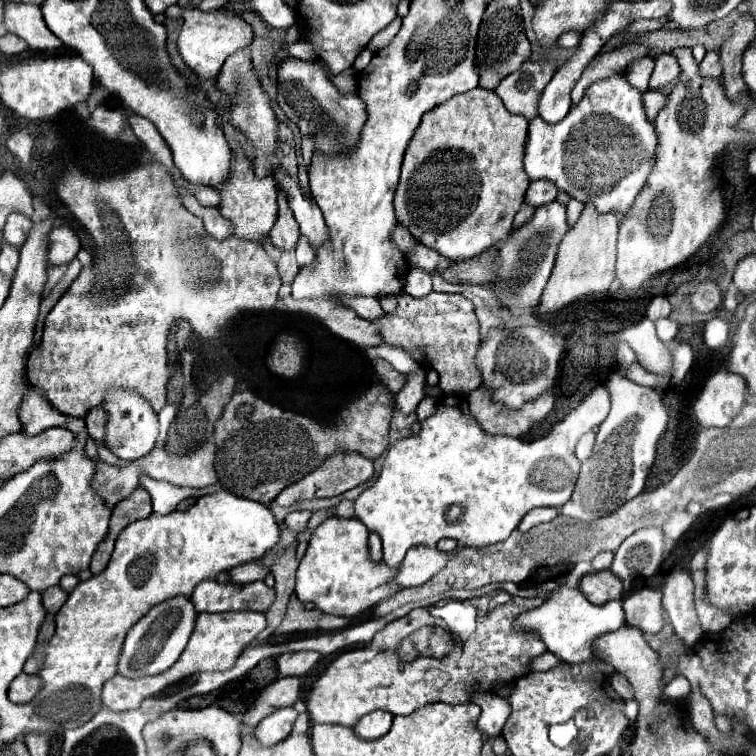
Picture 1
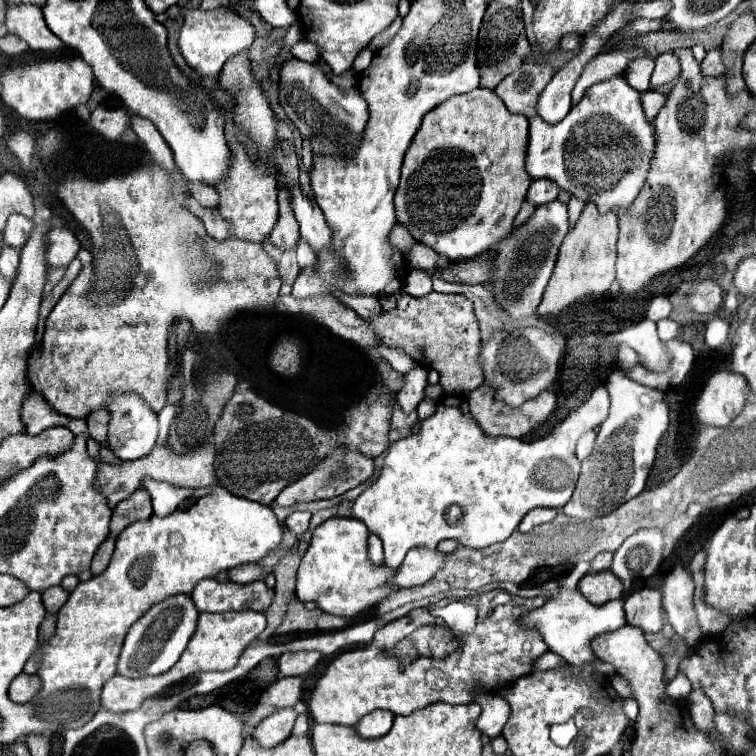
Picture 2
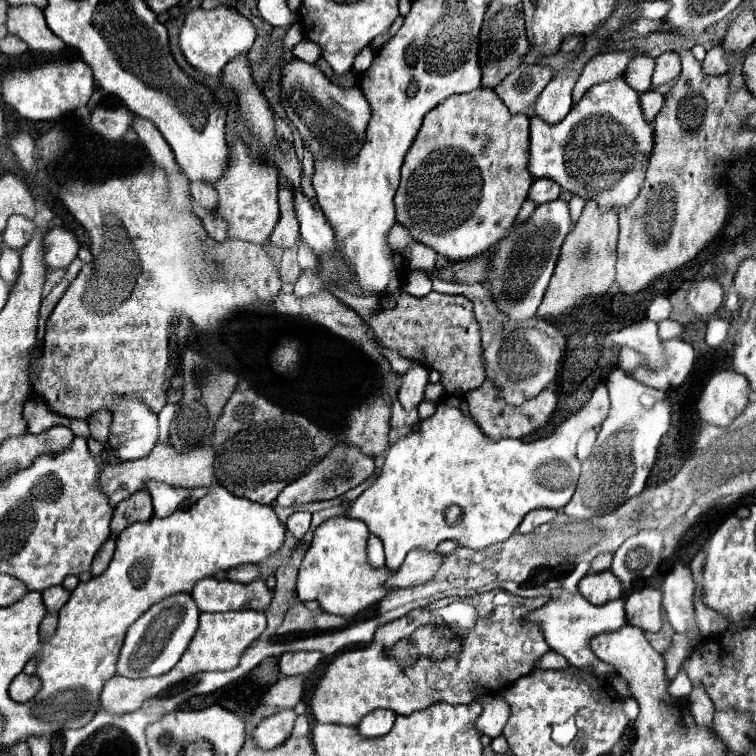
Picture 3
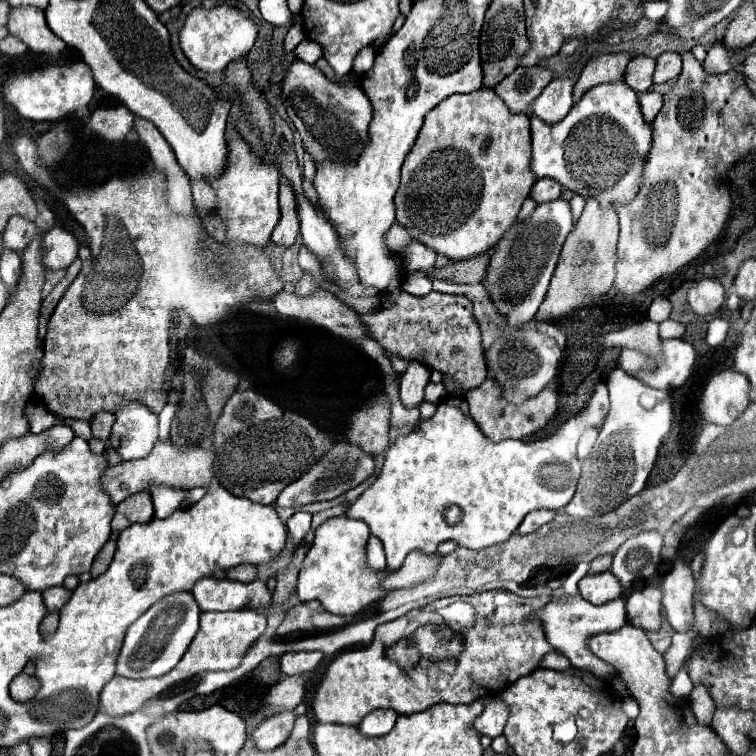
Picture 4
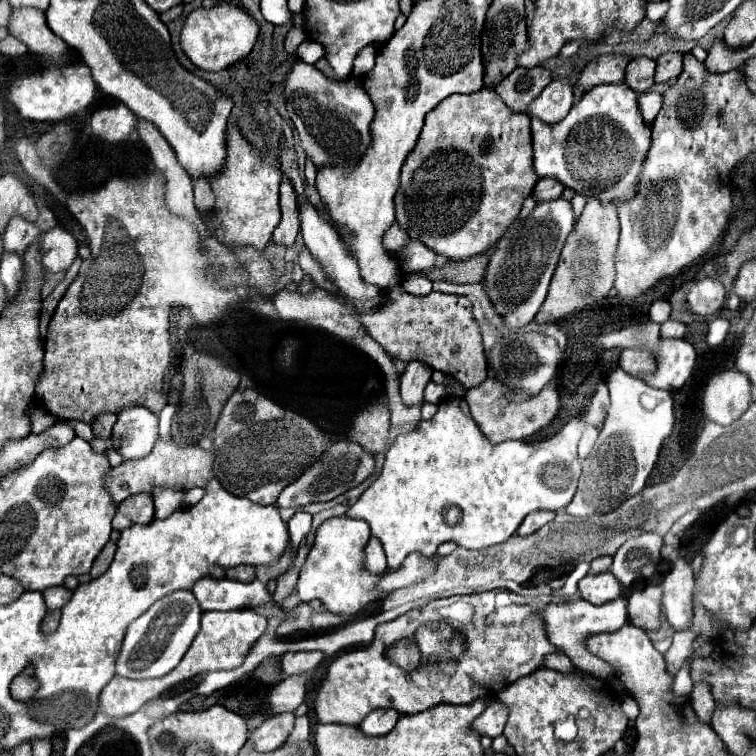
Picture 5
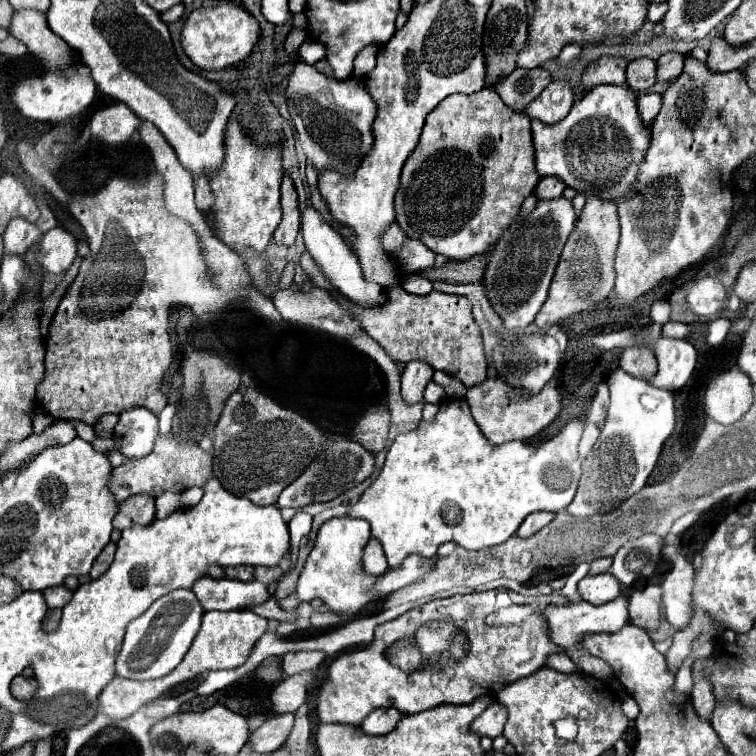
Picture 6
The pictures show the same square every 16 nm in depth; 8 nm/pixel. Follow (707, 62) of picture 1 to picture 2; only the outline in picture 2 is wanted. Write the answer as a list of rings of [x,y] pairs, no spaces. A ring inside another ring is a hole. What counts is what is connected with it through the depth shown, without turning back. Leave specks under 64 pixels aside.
[[[714,48],[706,54],[702,62],[702,74],[706,76],[722,76],[726,72],[724,60],[722,60],[722,48]]]

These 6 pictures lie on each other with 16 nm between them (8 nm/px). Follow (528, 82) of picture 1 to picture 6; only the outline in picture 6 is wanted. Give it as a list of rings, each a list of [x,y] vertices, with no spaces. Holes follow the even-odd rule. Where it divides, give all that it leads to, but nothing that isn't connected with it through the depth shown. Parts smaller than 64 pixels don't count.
[[[516,68],[510,76],[500,80],[494,86],[494,90],[500,94],[504,104],[508,104],[516,112],[522,112],[548,84],[550,72],[546,72],[544,68],[534,70]]]

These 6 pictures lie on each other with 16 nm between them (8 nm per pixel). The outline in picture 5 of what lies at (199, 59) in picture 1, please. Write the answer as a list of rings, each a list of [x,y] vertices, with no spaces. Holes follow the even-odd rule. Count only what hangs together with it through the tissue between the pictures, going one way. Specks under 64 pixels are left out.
[[[216,2],[212,8],[196,8],[188,14],[180,34],[180,44],[194,66],[206,72],[218,72],[246,58],[256,38],[258,24],[250,14],[230,2]]]

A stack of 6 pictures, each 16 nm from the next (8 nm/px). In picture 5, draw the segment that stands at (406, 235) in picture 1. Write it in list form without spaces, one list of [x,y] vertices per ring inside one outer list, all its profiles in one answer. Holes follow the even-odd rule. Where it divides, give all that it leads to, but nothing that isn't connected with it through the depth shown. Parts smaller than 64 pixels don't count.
[[[394,222],[394,224],[384,232],[382,242],[384,242],[384,248],[394,254],[394,252],[398,252],[398,250],[408,242],[408,236],[406,236],[406,232]]]

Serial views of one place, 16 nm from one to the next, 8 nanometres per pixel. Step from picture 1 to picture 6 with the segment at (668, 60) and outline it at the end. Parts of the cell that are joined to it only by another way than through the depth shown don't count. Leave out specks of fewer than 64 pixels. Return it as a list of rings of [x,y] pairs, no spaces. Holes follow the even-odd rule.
[[[668,52],[658,60],[658,80],[674,80],[676,76],[680,76],[682,68],[684,68],[684,54],[678,52]]]

